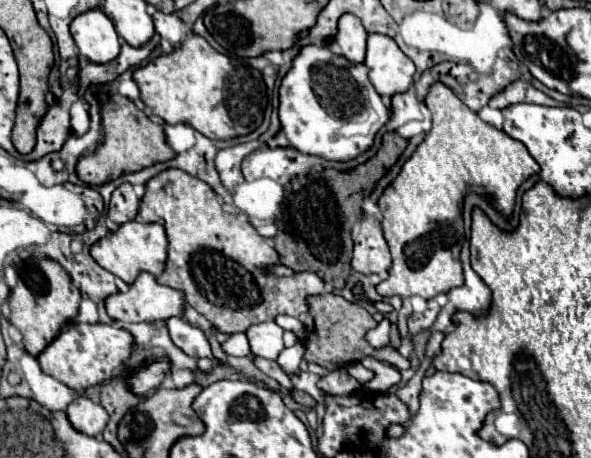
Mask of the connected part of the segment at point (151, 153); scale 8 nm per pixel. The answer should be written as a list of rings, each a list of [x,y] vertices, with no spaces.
[[[113,95],[103,99],[101,117],[103,117],[105,139],[91,157],[81,159],[77,165],[77,175],[83,183],[91,187],[99,187],[103,183],[109,183],[111,179],[117,179],[123,173],[139,171],[139,169],[151,167],[153,163],[163,163],[175,157],[175,151],[167,147],[163,125],[153,123],[141,109],[135,107],[131,99],[123,95]]]

